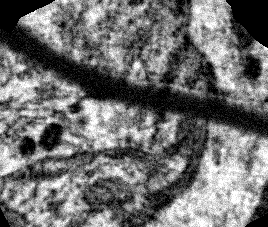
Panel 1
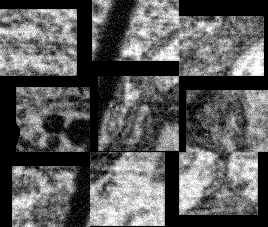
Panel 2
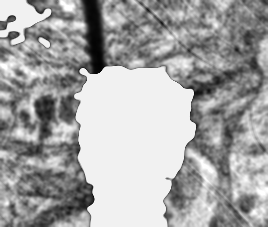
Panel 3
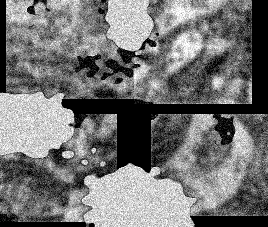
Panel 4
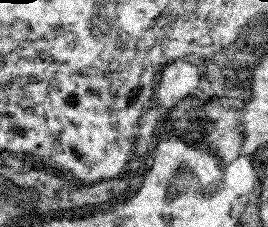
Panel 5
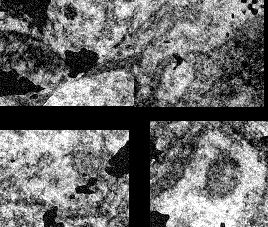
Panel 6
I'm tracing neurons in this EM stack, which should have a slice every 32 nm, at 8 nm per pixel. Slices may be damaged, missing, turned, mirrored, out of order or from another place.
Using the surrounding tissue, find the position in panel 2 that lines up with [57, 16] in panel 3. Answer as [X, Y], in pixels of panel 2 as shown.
[45, 30]

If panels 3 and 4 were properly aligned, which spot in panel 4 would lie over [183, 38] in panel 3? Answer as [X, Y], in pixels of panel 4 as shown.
[189, 10]

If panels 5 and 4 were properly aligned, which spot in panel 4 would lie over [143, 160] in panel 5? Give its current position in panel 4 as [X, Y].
[178, 123]

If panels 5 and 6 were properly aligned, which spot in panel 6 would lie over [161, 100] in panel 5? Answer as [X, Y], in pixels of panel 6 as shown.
[157, 99]

